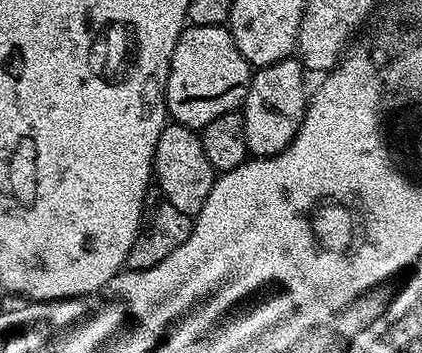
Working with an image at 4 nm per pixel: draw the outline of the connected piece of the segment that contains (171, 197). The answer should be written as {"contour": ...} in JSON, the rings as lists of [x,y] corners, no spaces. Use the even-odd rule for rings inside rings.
{"contour":[[[170,123],[163,129],[156,143],[152,177],[156,189],[162,192],[165,201],[176,207],[176,211],[197,215],[200,207],[204,207],[204,199],[208,199],[208,191],[212,191],[216,170],[212,163],[208,163],[208,155],[204,155],[201,136],[187,125]]]}

